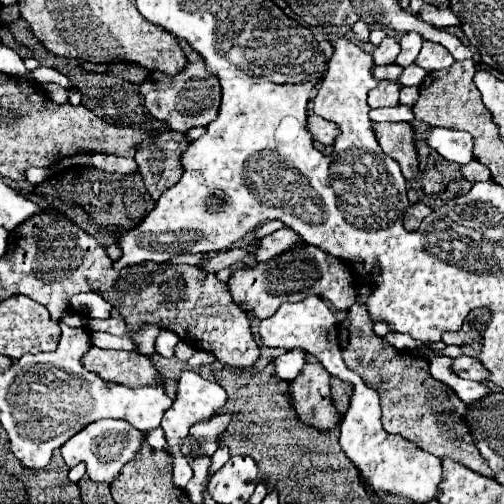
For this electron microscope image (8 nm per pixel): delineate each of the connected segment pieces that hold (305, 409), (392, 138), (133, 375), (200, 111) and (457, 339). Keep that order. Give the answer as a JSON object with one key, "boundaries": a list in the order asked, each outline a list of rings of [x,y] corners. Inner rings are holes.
{"boundaries":[[[[308,362],[290,388],[298,416],[316,428],[334,428],[336,410],[326,406],[330,394],[330,374],[320,362]]],[[[384,122],[374,124],[378,144],[382,150],[392,156],[398,164],[406,180],[418,180],[422,176],[418,166],[418,150],[414,144],[414,128],[410,122]]],[[[96,346],[88,350],[84,364],[92,372],[98,372],[98,376],[104,380],[120,380],[120,384],[126,386],[150,384],[150,380],[158,380],[160,374],[148,356],[124,350],[104,350]]],[[[202,56],[188,58],[184,70],[176,76],[166,76],[160,70],[152,70],[148,78],[140,84],[140,92],[144,96],[144,106],[148,108],[148,112],[158,120],[168,122],[168,126],[178,132],[188,132],[194,126],[208,126],[218,116],[222,98],[220,82],[214,74],[206,70],[206,62]],[[180,92],[182,98],[178,98]]],[[[486,308],[472,310],[460,330],[446,330],[442,334],[442,342],[446,344],[458,344],[458,346],[470,346],[476,354],[482,352],[482,332],[490,322],[490,312]]]]}

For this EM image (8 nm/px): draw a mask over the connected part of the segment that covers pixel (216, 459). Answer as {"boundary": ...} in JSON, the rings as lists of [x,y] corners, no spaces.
{"boundary":[[[219,447],[216,454],[212,456],[212,466],[210,466],[210,474],[214,474],[218,468],[222,468],[222,464],[226,464],[230,458],[230,452],[227,447]]]}

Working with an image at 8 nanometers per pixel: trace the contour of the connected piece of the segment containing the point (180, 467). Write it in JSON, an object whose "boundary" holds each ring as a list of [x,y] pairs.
{"boundary":[[[173,461],[173,484],[181,490],[185,490],[186,485],[191,479],[190,465],[188,461]]]}

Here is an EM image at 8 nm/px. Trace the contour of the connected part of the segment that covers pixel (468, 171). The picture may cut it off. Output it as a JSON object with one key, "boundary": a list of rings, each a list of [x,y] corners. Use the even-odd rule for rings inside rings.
{"boundary":[[[472,160],[470,164],[462,166],[462,176],[470,182],[486,182],[486,180],[492,180],[492,174],[490,174],[490,168],[486,168],[482,162],[478,160]]]}

